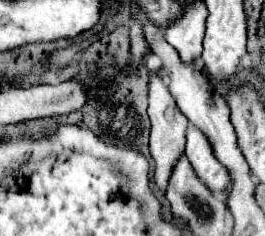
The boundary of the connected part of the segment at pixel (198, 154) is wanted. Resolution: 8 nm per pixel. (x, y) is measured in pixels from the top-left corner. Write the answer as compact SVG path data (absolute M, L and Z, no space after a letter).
M192 123L188 125L186 131L186 157L194 167L194 175L198 175L198 179L202 179L202 183L206 183L206 187L210 187L214 195L220 195L228 187L230 183L228 169L220 165L206 137Z

